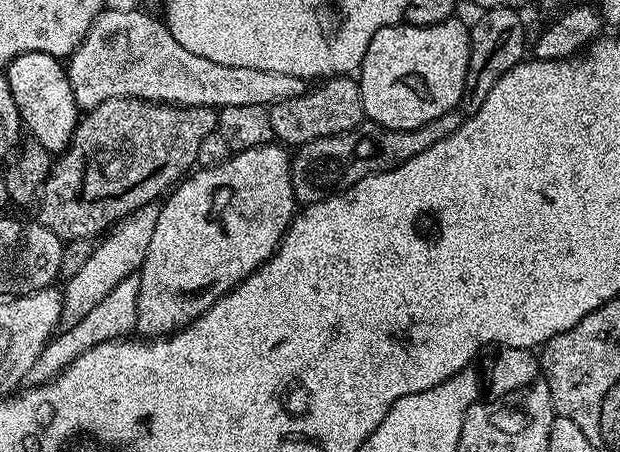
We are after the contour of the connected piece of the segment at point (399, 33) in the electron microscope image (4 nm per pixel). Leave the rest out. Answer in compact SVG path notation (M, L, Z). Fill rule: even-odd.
M460 17L430 27L384 27L371 37L359 68L365 119L380 127L415 129L461 102L469 60L469 27Z

